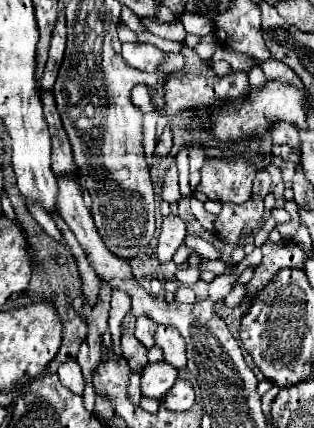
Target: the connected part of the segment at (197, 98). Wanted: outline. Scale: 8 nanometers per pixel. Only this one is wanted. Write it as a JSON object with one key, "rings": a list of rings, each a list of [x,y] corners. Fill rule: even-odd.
{"rings":[[[182,46],[180,54],[184,56],[186,64],[180,72],[174,72],[166,78],[164,82],[164,114],[176,114],[182,108],[192,108],[192,106],[212,106],[218,104],[224,96],[240,96],[248,90],[246,76],[242,74],[226,74],[226,76],[216,76],[208,64],[202,62],[202,58],[188,46]]]}

